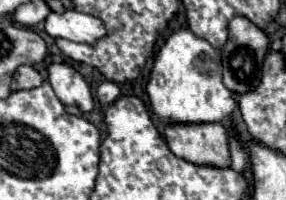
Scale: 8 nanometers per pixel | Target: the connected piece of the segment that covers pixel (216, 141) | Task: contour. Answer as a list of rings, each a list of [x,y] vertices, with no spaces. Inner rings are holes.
[[[168,123],[164,137],[176,157],[198,165],[230,165],[228,133],[220,123]]]

